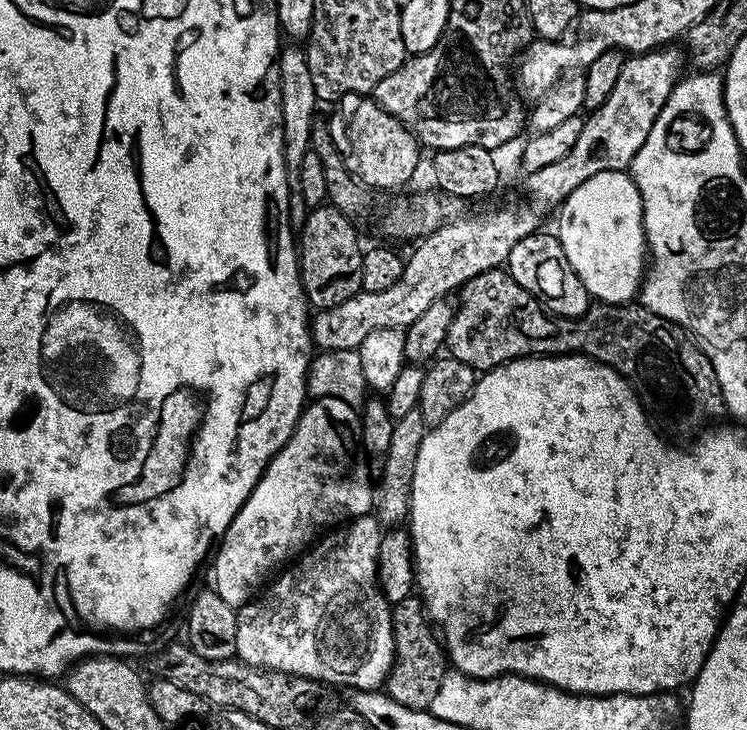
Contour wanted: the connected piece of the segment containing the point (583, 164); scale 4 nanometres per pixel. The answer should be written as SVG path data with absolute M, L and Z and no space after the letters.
M676 46L629 55L622 66L622 74L618 74L618 82L614 82L614 90L610 90L610 98L587 113L582 134L578 134L570 151L558 158L558 162L542 166L542 170L534 170L523 177L527 203L537 210L556 210L567 196L586 182L586 178L631 169L634 154L642 150L646 134L650 134L662 106L666 106L670 94L680 83L684 64L686 68L685 53L681 49L679 52Z

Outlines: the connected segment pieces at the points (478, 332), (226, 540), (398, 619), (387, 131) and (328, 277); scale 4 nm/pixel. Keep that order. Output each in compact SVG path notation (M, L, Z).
M503 267L492 268L488 272L478 274L468 285L459 289L459 296L460 304L458 300L456 313L450 322L446 348L455 360L466 362L471 368L487 370L500 364L507 364L509 360L518 360L526 356L567 356L584 354L590 350L595 360L609 364L611 368L624 375L624 379L641 397L653 396L656 399L652 404L653 409L651 408L653 413L665 412L670 419L677 420L688 428L697 427L696 429L709 422L719 421L721 419L719 416L725 415L722 386L718 386L718 374L714 374L710 358L706 358L704 351L684 329L654 314L639 302L626 304L592 302L582 316L573 318L549 315L543 303L535 296L531 296L522 286L518 286L518 282L514 282L514 278L509 276Z
M338 398L312 400L301 414L286 446L282 446L282 450L278 450L276 457L266 466L258 486L254 486L242 510L238 510L234 522L230 522L220 537L214 552L216 565L212 568L212 576L216 579L214 590L226 606L237 610L243 608L265 587L266 581L277 569L295 561L321 533L358 516L369 515L373 508L374 488L362 455L361 417L357 409Z
M419 595L407 596L402 602L391 605L392 629L396 657L386 681L386 691L394 702L414 710L431 709L434 694L442 686L442 678L450 671L450 661L437 629L424 610L424 601Z
M346 94L335 108L336 113L330 119L332 140L344 158L344 165L365 189L400 188L411 182L422 153L422 145L411 128L397 116L391 116L368 94Z
M321 206L313 208L305 215L304 223L298 228L298 259L300 261L300 281L304 287L304 295L308 297L313 309L333 308L346 298L350 298L362 289L362 244L356 241L356 228L351 219L337 208Z

